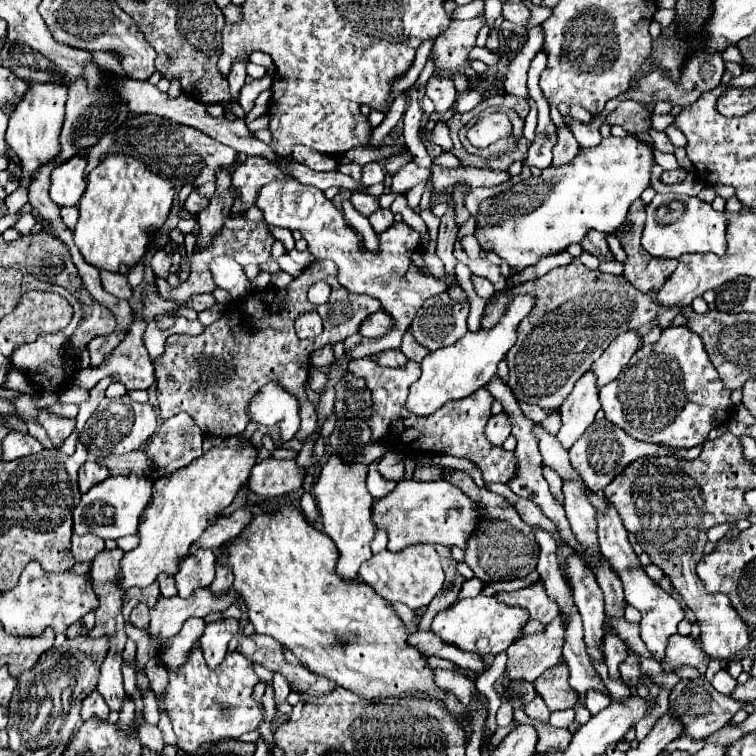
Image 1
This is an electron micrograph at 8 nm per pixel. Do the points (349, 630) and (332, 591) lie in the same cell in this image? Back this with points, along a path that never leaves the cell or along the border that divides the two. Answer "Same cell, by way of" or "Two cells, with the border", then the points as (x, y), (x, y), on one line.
Same cell, by way of (336, 611)

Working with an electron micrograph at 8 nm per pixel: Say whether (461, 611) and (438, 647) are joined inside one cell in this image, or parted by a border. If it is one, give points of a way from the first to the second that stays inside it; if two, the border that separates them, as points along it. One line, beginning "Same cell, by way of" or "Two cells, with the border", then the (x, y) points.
Two cells, with the border (431, 631), (440, 636), (444, 642), (453, 644), (460, 648), (460, 650), (464, 650), (464, 652), (471, 652), (484, 658)

